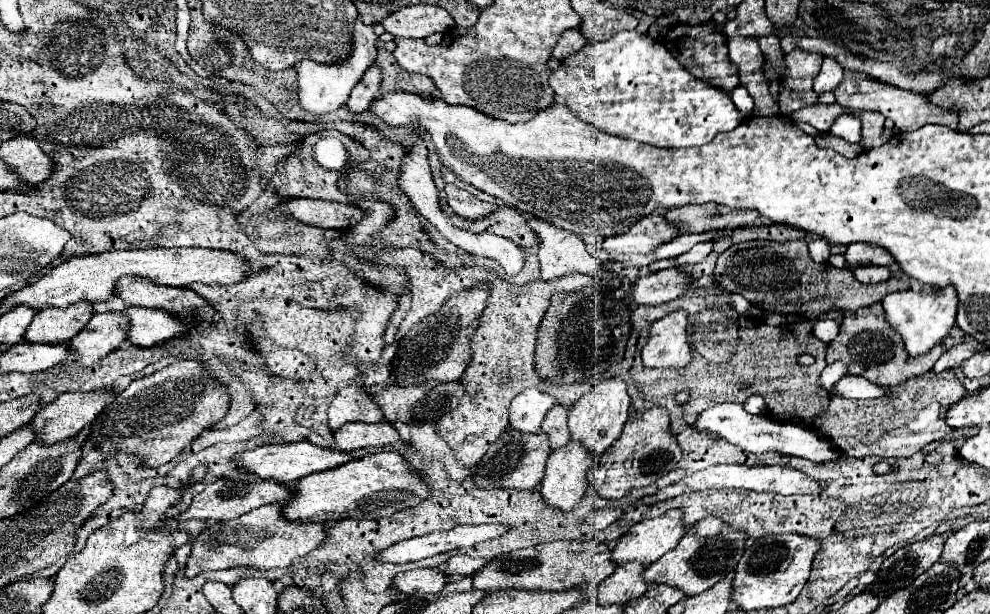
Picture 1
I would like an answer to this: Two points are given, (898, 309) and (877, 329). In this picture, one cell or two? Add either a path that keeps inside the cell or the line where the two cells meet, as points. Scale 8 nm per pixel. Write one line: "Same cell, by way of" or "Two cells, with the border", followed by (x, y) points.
Two cells, with the border (881, 302), (886, 322), (900, 335), (904, 350), (910, 358), (923, 356), (930, 352), (934, 346), (941, 344), (955, 325)

